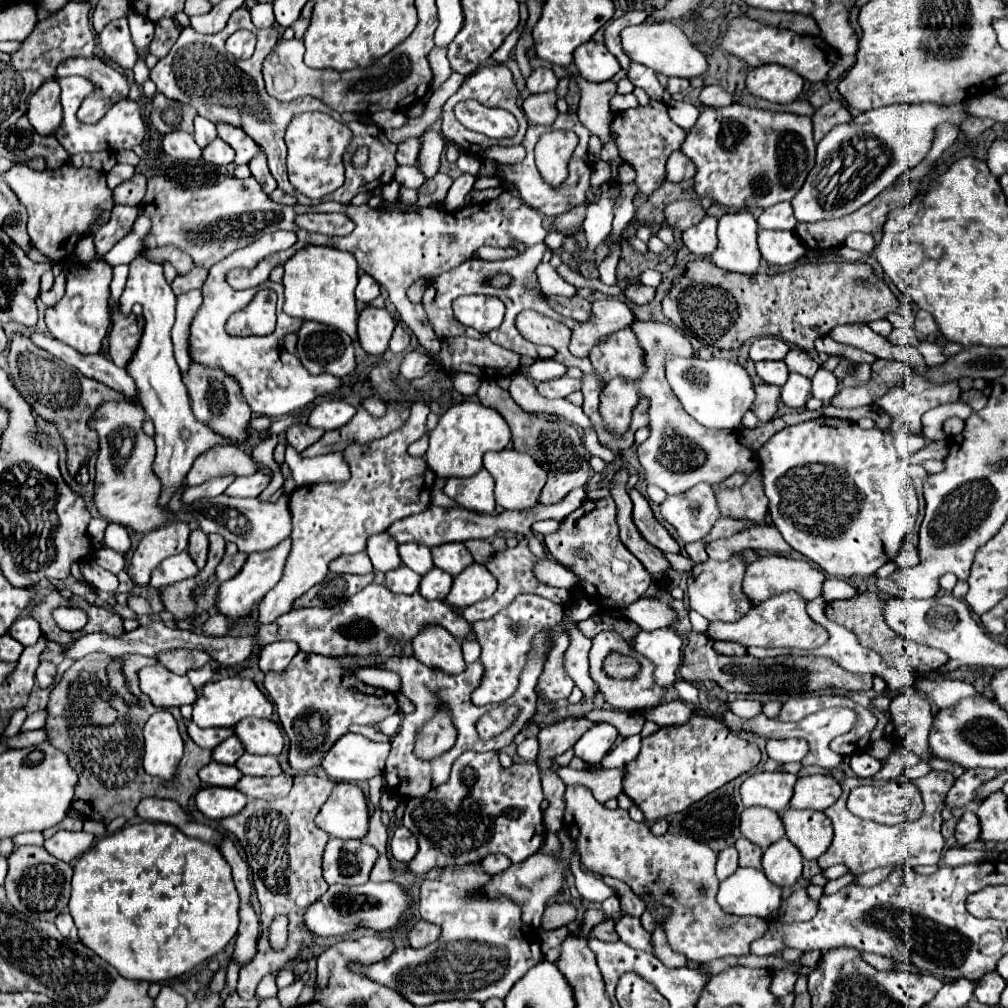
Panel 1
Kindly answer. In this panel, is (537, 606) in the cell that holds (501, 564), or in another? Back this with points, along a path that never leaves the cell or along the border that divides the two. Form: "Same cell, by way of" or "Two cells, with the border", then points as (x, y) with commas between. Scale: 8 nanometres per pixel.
Two cells, with the border (476, 641), (472, 625), (476, 621), (491, 619), (494, 615), (501, 613), (512, 604), (516, 597), (534, 594), (563, 606)

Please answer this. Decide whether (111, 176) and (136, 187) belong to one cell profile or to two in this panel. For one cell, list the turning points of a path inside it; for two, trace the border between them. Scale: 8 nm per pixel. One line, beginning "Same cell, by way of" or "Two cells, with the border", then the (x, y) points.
Two cells, with the border (113, 190), (117, 189), (118, 185), (121, 185), (122, 183), (125, 183), (126, 181), (132, 179), (132, 177), (135, 175), (135, 172), (137, 172)

